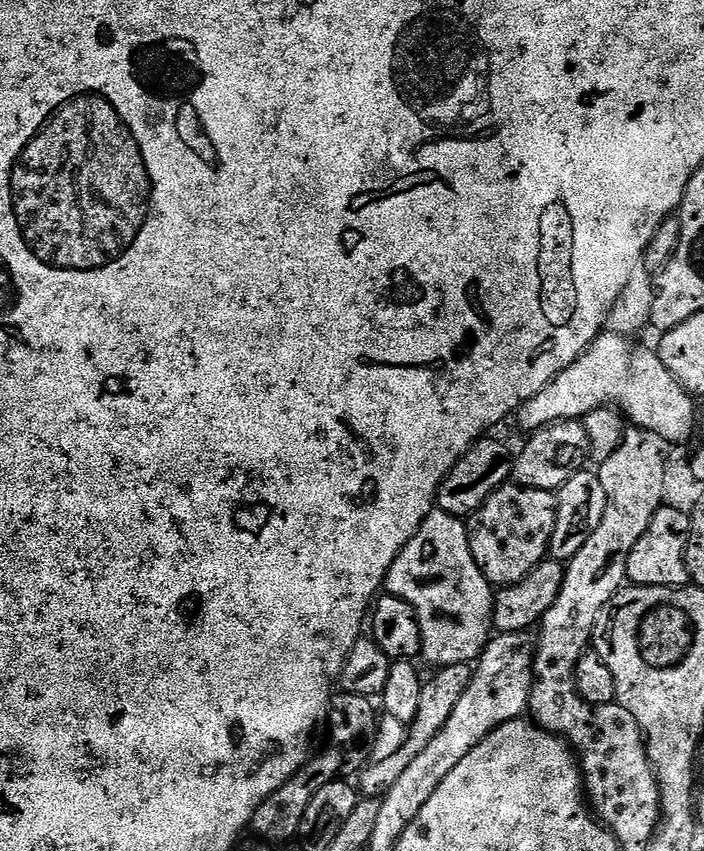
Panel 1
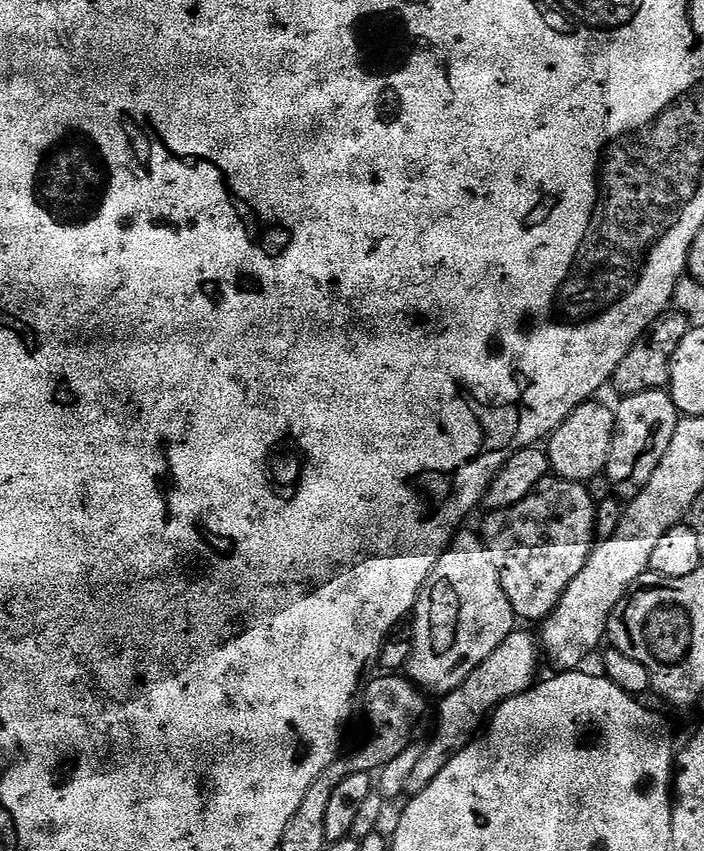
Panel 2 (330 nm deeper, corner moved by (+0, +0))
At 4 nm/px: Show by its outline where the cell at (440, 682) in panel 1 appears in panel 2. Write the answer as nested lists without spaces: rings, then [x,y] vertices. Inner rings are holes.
[[[523,630],[511,632],[482,662],[468,675],[454,690],[443,693],[440,705],[436,708],[436,733],[432,741],[419,753],[415,753],[410,762],[410,770],[406,773],[406,789],[421,792],[438,778],[440,771],[446,766],[448,757],[454,752],[460,751],[465,744],[469,743],[481,731],[482,725],[491,717],[492,713],[499,708],[502,702],[514,698],[518,694],[528,691],[537,683],[536,671],[542,665],[542,649],[537,637]]]

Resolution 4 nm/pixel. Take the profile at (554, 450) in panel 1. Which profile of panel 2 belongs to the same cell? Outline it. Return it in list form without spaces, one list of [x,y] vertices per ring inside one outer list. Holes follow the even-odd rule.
[[[589,402],[572,411],[566,422],[552,433],[546,444],[551,471],[563,480],[587,482],[607,469],[612,435],[616,432],[616,413],[604,404]]]

